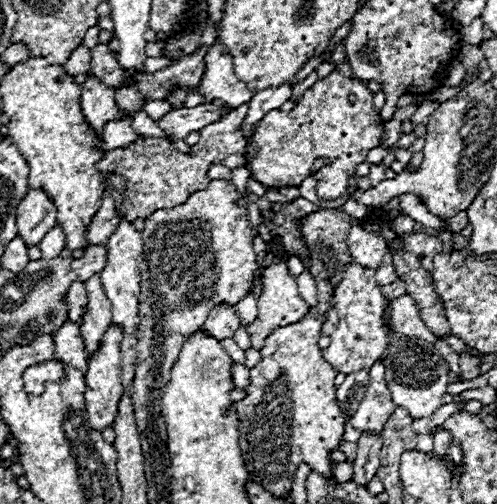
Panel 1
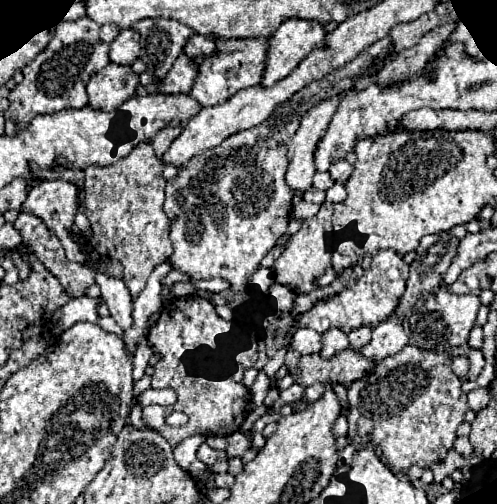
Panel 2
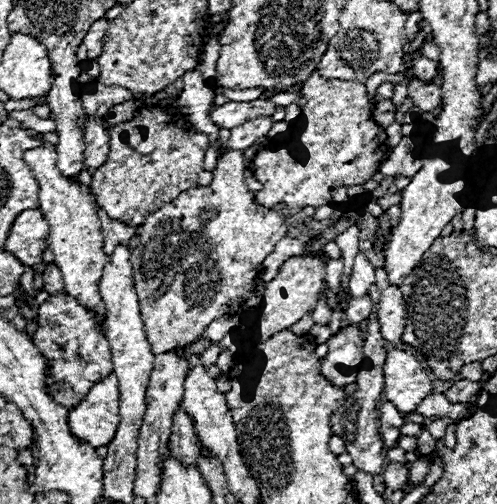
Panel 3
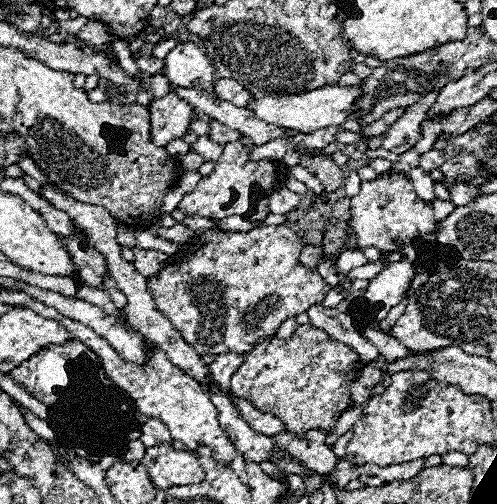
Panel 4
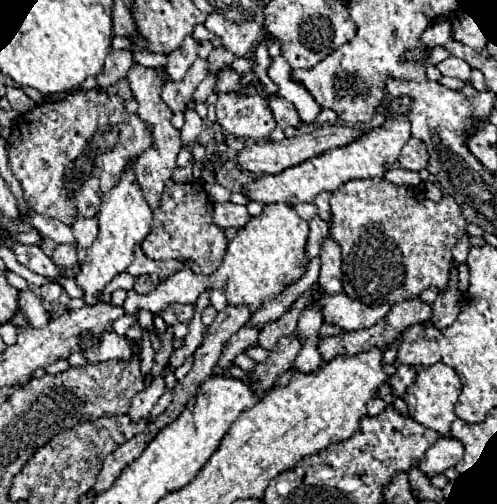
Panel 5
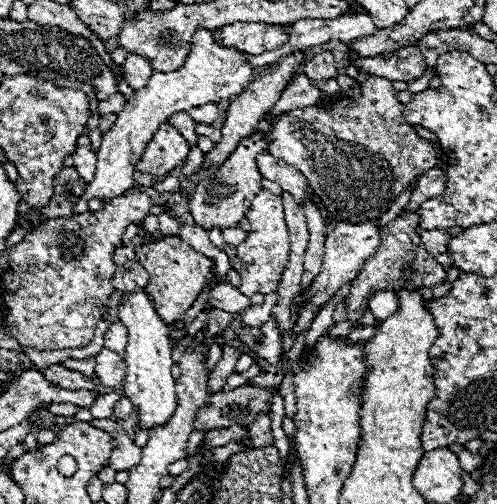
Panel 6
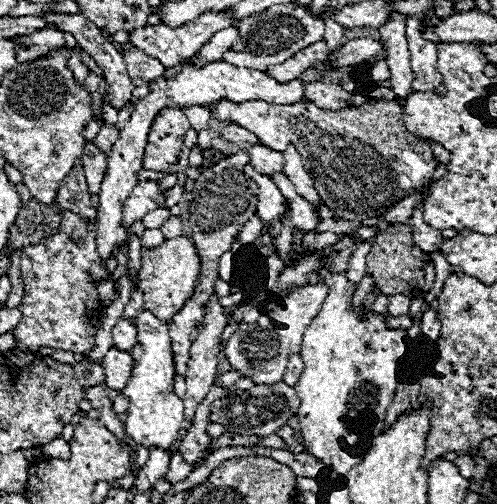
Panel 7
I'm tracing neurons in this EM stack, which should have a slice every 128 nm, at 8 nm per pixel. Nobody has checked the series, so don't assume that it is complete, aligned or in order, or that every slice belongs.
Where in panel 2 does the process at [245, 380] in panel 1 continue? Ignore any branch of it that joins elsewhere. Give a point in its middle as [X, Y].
[341, 170]

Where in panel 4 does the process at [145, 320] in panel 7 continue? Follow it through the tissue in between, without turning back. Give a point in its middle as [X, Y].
[330, 106]

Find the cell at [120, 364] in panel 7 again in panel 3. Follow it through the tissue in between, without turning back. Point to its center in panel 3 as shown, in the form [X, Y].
[406, 382]

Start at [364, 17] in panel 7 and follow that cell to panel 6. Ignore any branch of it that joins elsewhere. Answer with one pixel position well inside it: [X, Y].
[163, 38]

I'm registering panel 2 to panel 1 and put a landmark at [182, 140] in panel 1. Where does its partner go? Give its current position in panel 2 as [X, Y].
[119, 259]

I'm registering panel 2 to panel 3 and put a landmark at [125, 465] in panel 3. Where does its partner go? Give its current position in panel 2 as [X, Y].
[359, 32]

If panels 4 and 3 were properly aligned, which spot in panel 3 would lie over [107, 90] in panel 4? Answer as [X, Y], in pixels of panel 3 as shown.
[344, 444]

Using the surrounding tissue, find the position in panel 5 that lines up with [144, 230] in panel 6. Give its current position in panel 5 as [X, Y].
[182, 168]

